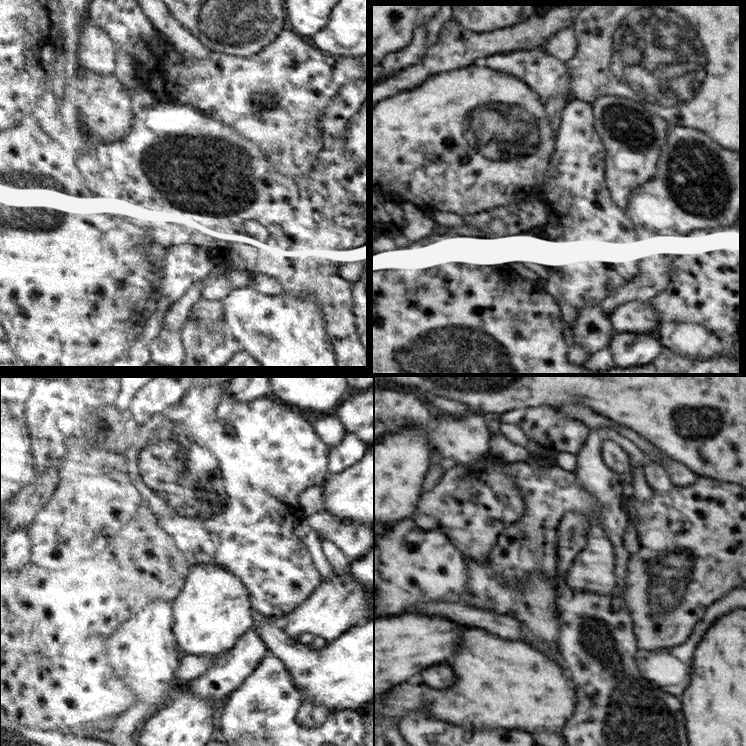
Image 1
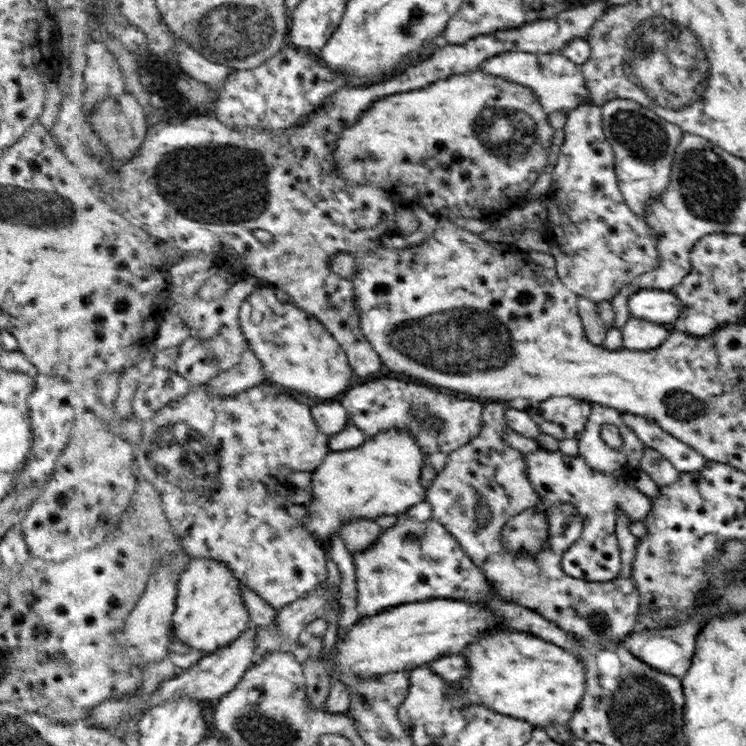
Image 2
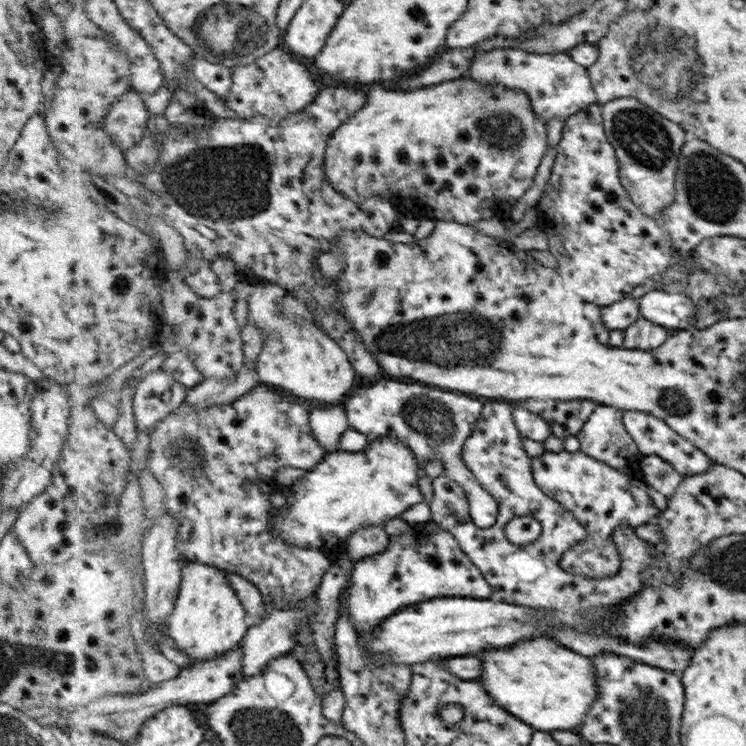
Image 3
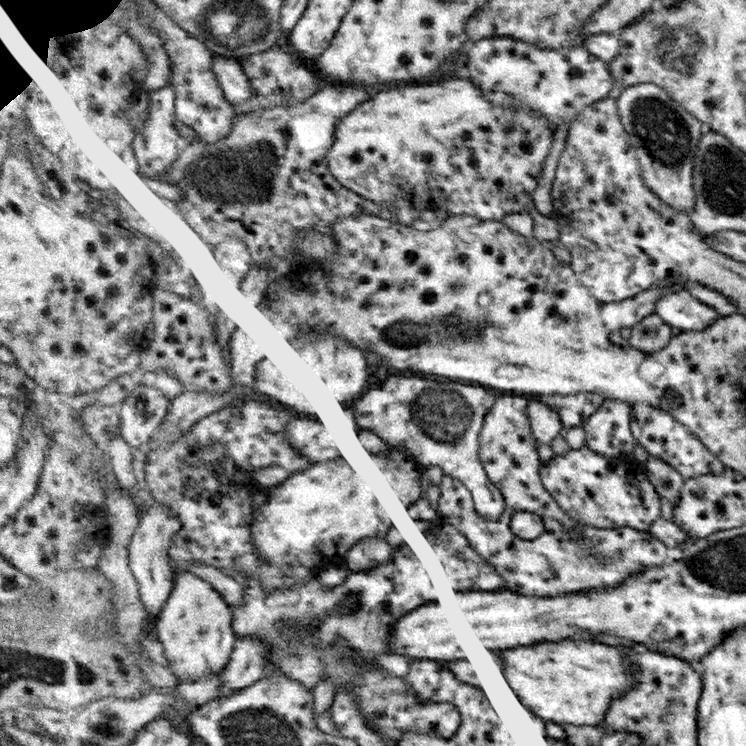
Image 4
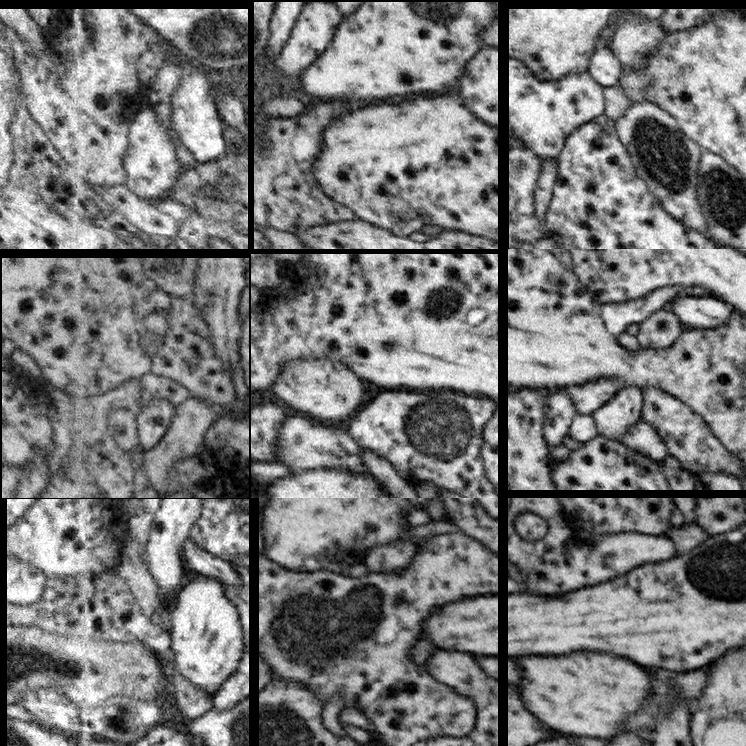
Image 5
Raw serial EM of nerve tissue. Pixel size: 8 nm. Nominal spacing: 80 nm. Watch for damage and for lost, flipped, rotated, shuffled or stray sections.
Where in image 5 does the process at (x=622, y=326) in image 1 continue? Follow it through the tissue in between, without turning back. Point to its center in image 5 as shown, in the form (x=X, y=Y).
(x=699, y=312)

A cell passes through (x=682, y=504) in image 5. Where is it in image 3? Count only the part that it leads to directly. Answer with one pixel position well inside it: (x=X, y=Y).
(x=657, y=472)

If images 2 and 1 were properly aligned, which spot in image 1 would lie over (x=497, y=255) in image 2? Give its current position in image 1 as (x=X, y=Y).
(x=488, y=273)

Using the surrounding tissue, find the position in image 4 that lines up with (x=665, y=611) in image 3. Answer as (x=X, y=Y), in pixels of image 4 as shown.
(x=676, y=603)

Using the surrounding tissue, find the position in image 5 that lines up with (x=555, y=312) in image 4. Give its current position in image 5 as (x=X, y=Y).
(x=555, y=311)

